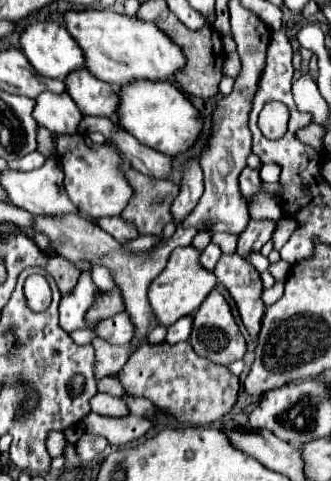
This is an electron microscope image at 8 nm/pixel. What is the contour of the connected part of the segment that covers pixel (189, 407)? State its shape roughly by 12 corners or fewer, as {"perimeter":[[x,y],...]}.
{"perimeter":[[190,342],[142,344],[118,376],[130,394],[208,426],[240,380]]}

